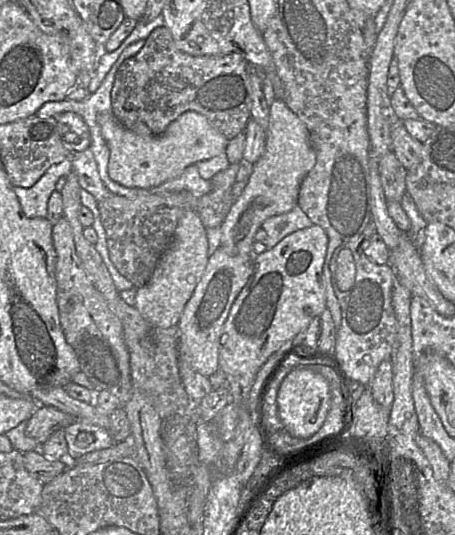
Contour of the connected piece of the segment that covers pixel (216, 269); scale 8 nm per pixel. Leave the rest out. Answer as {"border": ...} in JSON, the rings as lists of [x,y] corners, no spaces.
{"border":[[[221,247],[208,259],[203,276],[185,304],[177,323],[179,355],[197,373],[209,378],[219,369],[220,338],[223,325],[236,297],[252,272],[251,259],[228,255]]]}

